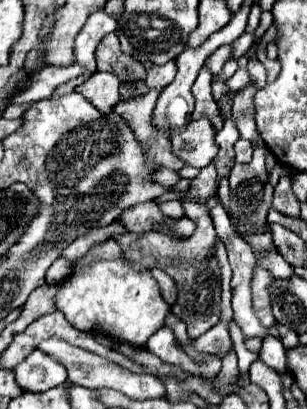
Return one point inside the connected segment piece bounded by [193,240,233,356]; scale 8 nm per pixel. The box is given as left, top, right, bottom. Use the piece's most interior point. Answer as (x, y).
(216, 341)

